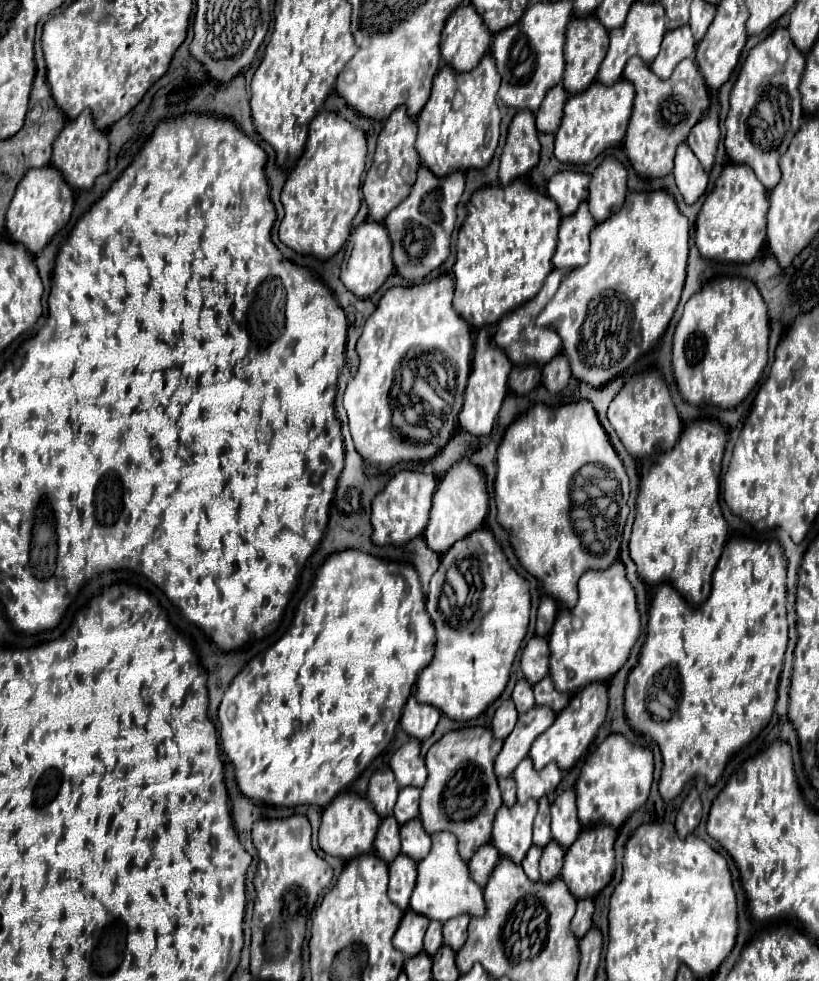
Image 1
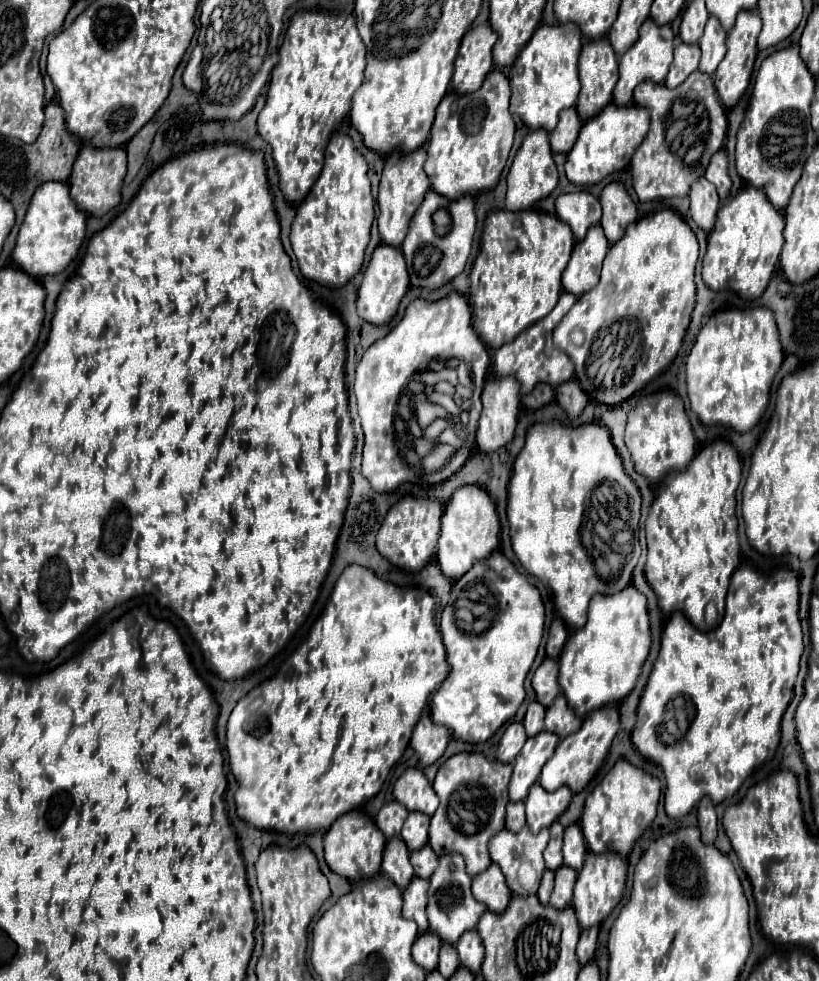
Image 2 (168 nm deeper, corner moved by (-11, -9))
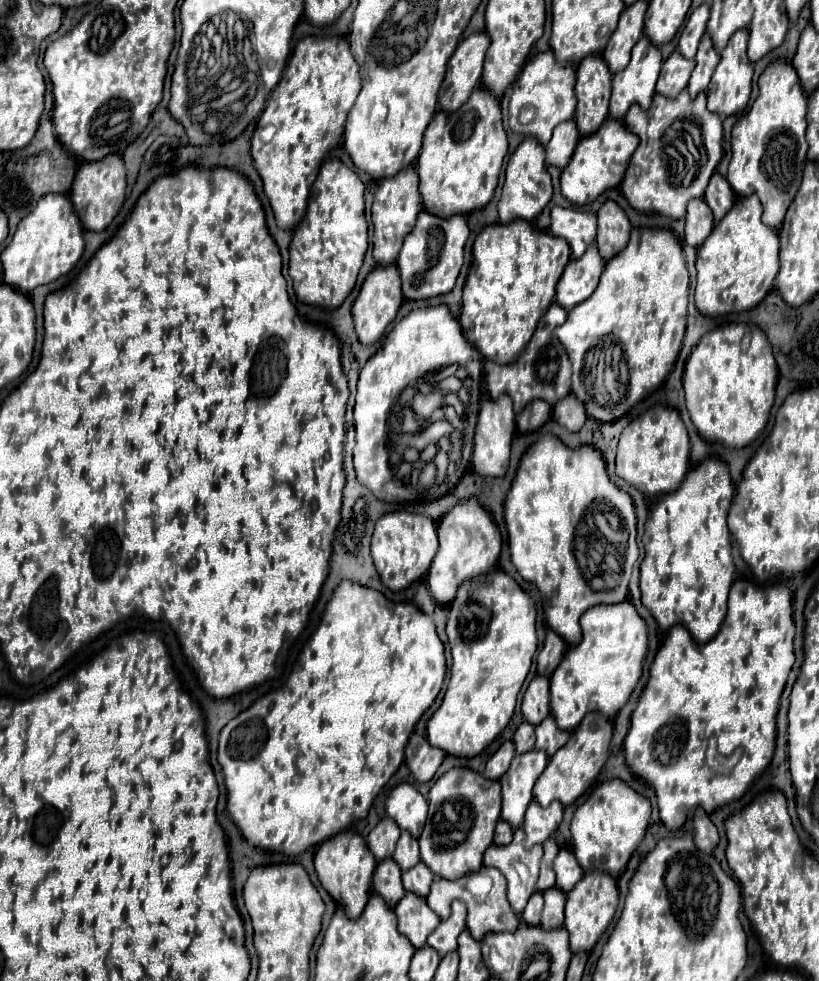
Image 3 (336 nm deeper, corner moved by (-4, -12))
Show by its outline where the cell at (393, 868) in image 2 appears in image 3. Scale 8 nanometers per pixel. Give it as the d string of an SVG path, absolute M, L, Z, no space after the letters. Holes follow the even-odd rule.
M393 860L379 862L375 874L373 874L373 890L387 900L389 908L395 908L395 904L405 896L405 888L401 884L401 870Z

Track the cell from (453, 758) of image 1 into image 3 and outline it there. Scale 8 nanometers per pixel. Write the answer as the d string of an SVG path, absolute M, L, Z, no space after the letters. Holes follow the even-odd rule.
M453 768L445 776L441 776L431 792L429 792L429 818L423 828L423 834L419 838L421 848L421 860L433 870L433 874L445 878L445 880L457 880L463 878L469 872L477 872L483 862L483 852L493 842L493 830L499 820L501 812L501 786L499 782L487 780L481 774L467 770L467 768Z

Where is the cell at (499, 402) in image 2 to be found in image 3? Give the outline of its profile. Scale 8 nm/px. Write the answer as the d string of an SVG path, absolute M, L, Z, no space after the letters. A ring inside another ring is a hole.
M507 394L499 400L485 400L479 410L479 422L475 430L475 446L473 446L473 472L479 476L499 478L505 476L509 468L509 450L515 434L515 412L513 402Z

